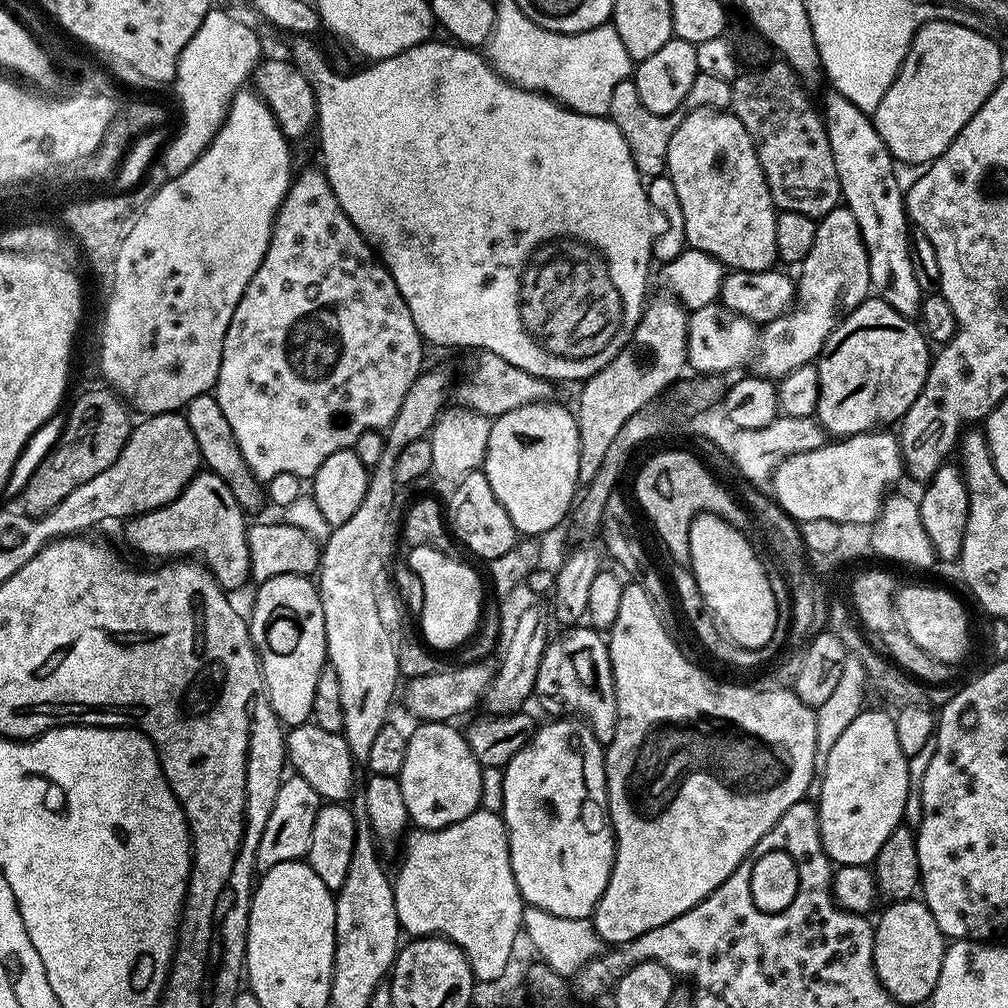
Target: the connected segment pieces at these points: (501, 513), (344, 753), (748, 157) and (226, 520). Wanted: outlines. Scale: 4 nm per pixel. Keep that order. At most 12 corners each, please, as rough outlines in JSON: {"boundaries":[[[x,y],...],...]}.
{"boundaries":[[[483,470],[455,481],[446,520],[484,562],[518,539]],[[314,723],[285,735],[293,771],[345,803],[354,761],[343,733]],[[685,111],[666,174],[687,247],[777,263],[778,209],[731,111]],[[201,470],[174,502],[131,517],[152,562],[195,558],[229,594],[250,580],[249,521]]]}

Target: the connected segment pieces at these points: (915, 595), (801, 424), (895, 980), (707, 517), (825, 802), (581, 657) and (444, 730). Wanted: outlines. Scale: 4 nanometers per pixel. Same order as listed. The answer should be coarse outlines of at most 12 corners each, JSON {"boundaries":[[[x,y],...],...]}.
{"boundaries":[[[897,591],[900,625],[949,666],[967,654],[968,616],[954,593]],[[779,415],[731,433],[732,463],[767,481],[783,460],[829,443],[815,418]],[[920,898],[874,924],[874,970],[900,1006],[931,1001],[946,947]],[[704,512],[690,569],[740,647],[776,639],[770,572],[745,533]],[[861,711],[815,801],[833,865],[871,865],[901,827],[894,719]],[[591,626],[551,641],[535,695],[614,738],[608,641]],[[429,720],[407,733],[409,821],[438,831],[480,807],[467,735]]]}

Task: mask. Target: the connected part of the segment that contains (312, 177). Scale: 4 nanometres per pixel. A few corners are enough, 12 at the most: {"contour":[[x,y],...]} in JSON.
{"contour":[[323,167],[288,185],[214,395],[246,466],[388,429],[425,341]]}

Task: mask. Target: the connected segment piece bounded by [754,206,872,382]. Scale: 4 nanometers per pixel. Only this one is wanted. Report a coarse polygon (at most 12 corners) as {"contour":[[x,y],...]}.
{"contour":[[846,206],[819,217],[791,308],[763,325],[755,375],[779,382],[819,356],[870,294]]}

